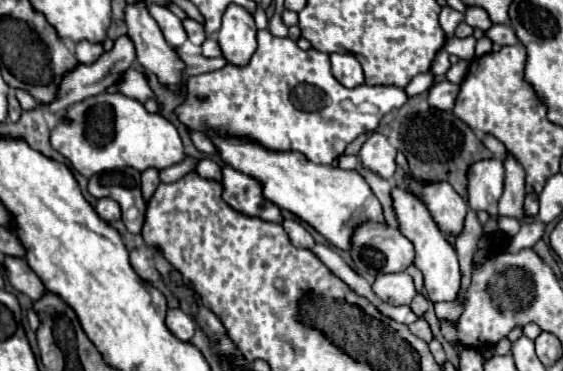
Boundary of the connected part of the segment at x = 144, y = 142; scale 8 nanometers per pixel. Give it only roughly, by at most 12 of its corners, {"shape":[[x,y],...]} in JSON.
{"shape":[[123,93],[67,107],[51,145],[87,179],[185,159],[175,125]]}

